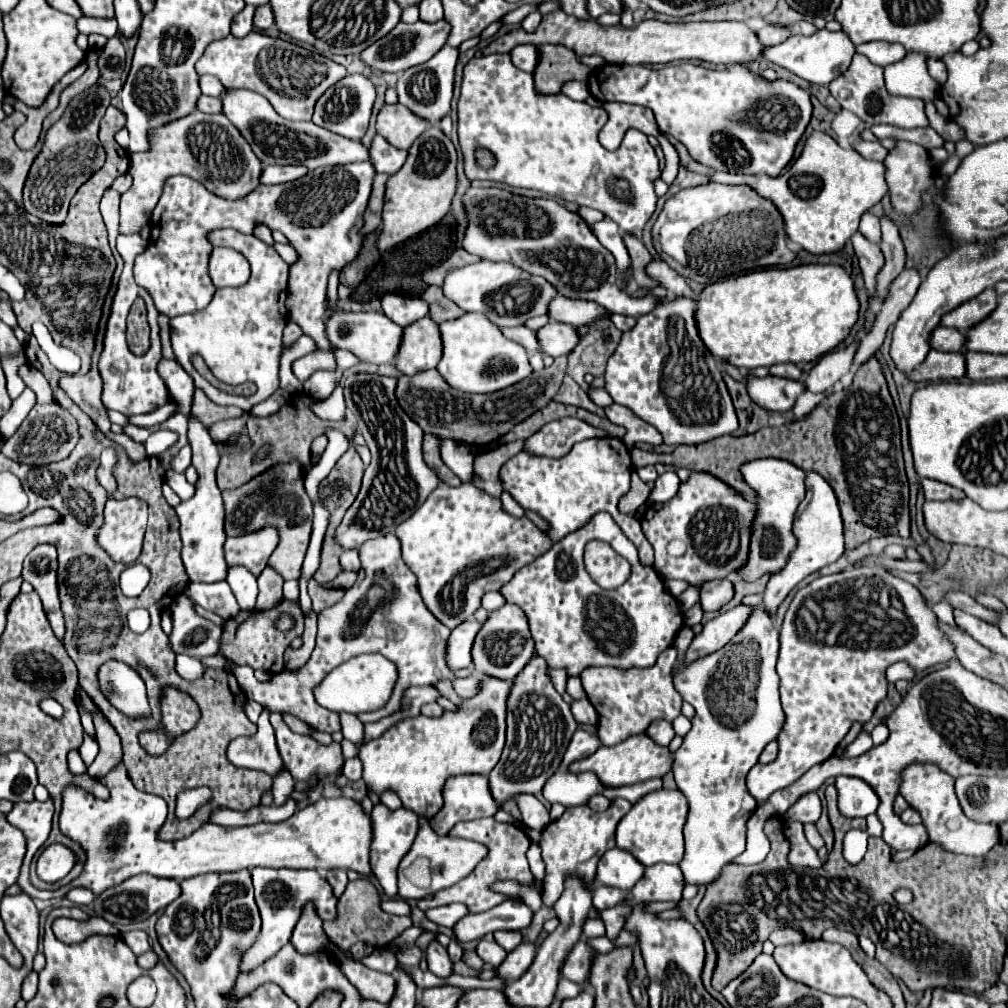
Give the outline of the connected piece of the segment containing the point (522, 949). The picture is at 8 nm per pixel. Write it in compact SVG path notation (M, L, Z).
M522 942L516 950L512 950L502 966L498 966L498 976L506 980L518 980L532 964L536 956L536 942Z

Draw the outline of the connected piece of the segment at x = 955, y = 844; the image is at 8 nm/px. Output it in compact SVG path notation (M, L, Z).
M912 764L910 768L906 768L902 772L900 794L920 814L922 824L926 826L926 832L928 832L928 840L932 844L938 844L946 852L980 858L980 856L986 856L994 844L1000 842L998 826L978 824L966 818L954 794L954 778L934 764Z

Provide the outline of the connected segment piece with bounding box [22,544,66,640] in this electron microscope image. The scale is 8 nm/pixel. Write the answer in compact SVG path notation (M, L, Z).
M40 544L40 548L34 548L34 552L30 552L30 556L26 556L24 560L22 576L40 594L46 614L50 616L54 634L58 640L62 640L66 626L64 626L64 616L60 608L60 598L58 598L56 548L52 544Z

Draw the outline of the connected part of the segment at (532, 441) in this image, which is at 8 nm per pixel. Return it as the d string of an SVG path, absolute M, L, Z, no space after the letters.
M562 418L556 422L546 424L540 432L526 440L524 450L538 454L538 456L564 456L576 442L588 438L606 438L608 434L600 428L592 428L590 424L578 418Z

